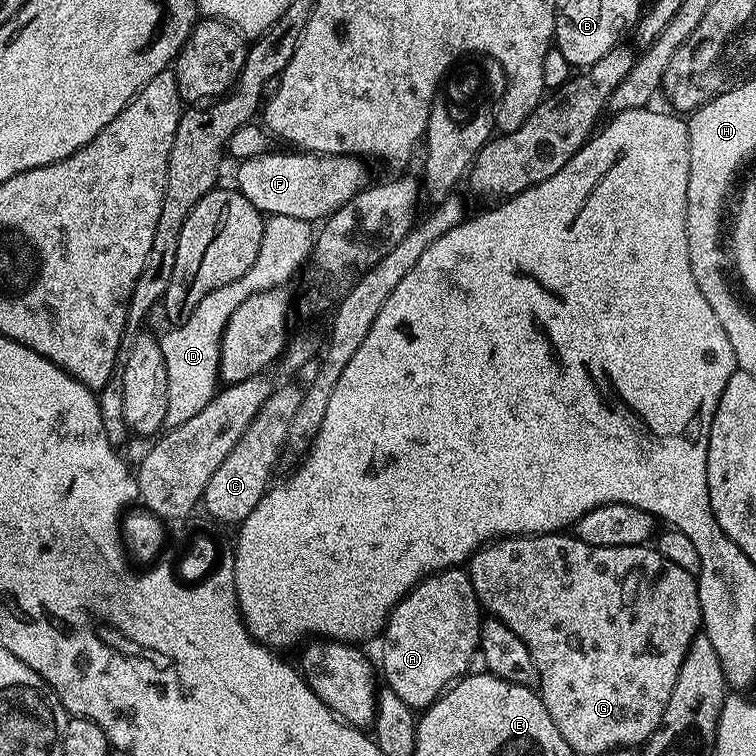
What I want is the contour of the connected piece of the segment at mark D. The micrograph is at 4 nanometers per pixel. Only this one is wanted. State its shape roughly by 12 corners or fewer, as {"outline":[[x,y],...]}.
{"outline":[[270,216],[254,266],[159,337],[168,428],[216,397],[230,314],[309,263],[314,228]]}

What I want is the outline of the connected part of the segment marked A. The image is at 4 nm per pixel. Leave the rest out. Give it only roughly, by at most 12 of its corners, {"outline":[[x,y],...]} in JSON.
{"outline":[[463,567],[425,576],[382,629],[383,683],[430,707],[473,667]]}

